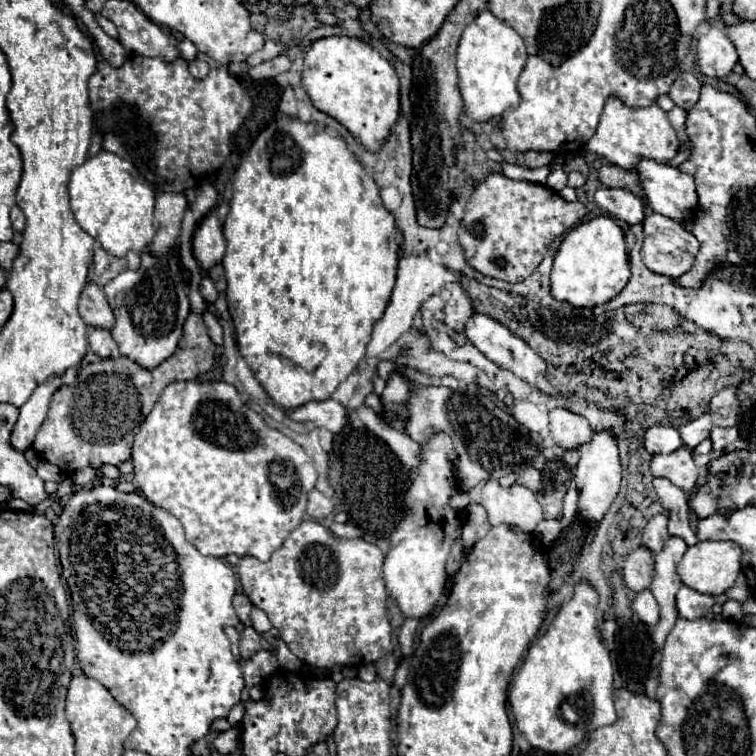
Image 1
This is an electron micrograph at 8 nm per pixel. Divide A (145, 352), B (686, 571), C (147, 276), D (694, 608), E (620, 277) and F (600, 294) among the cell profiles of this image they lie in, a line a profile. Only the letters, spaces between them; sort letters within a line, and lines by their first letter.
A C
B
D
E F

